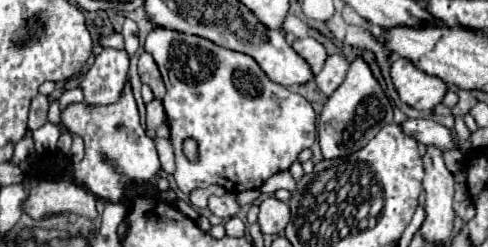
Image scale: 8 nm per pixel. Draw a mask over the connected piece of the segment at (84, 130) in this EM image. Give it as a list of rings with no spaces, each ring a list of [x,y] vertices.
[[[126,82],[124,92],[116,104],[110,106],[88,106],[84,102],[72,104],[62,112],[62,122],[70,132],[84,138],[86,156],[74,164],[74,178],[84,182],[92,194],[102,200],[118,202],[124,190],[132,182],[148,182],[160,174],[160,160],[152,138],[146,136],[144,126],[140,124],[138,108]]]

